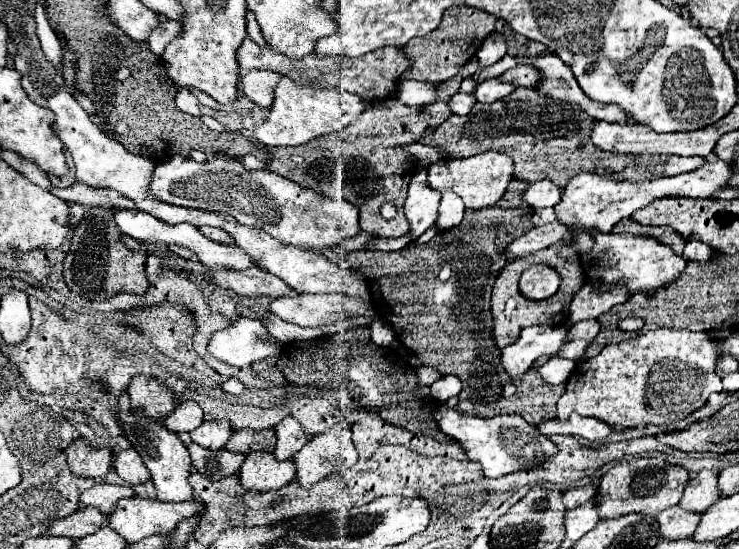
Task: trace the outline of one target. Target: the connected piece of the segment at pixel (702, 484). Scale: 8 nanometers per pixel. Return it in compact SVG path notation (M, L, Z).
M702 471L696 477L692 477L688 481L688 487L682 493L682 499L678 501L678 507L684 511L698 511L698 513L706 511L720 497L716 479L718 473L712 471Z

